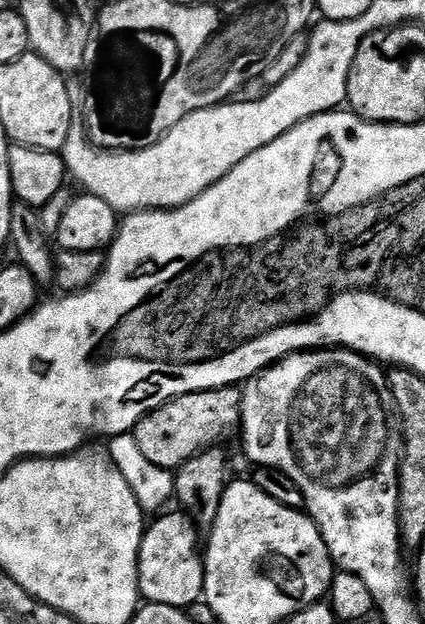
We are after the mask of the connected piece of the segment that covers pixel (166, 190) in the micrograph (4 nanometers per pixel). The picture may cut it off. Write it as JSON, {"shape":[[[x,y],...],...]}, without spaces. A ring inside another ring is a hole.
{"shape":[[[322,20],[309,31],[310,43],[302,54],[302,59],[267,92],[263,98],[255,102],[238,102],[227,100],[220,106],[204,108],[200,112],[192,112],[165,134],[156,144],[139,150],[104,150],[90,140],[85,125],[75,120],[68,132],[68,140],[64,140],[62,163],[66,166],[67,175],[82,185],[81,189],[88,194],[95,194],[104,204],[118,211],[119,215],[136,214],[140,210],[174,210],[177,206],[196,200],[212,184],[224,180],[236,164],[240,164],[252,152],[272,144],[280,136],[284,136],[296,124],[308,120],[317,114],[326,114],[329,110],[337,110],[346,102],[348,96],[348,76],[340,73],[340,20]]]}

